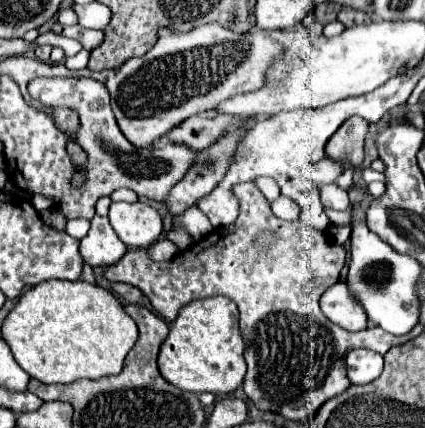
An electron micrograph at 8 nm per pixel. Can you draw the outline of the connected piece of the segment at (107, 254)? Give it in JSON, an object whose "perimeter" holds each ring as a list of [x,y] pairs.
{"perimeter":[[[95,216],[91,220],[89,234],[81,240],[79,252],[81,252],[81,258],[89,266],[93,266],[93,268],[103,266],[105,268],[105,266],[117,264],[123,258],[123,254],[127,252],[127,246],[115,236],[107,218]]]}

